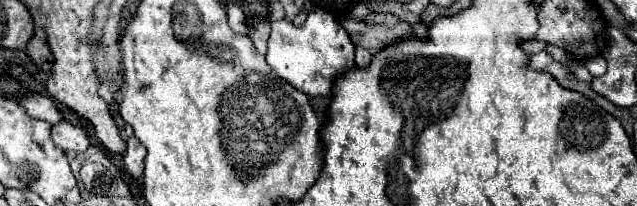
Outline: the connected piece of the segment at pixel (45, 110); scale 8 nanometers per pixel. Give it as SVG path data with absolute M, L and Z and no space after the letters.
M27 93L27 95L17 97L17 103L21 103L21 107L27 109L27 113L31 117L43 119L43 121L47 121L51 125L55 125L55 123L59 123L63 119L59 109L55 107L55 103L49 97L43 97L43 95L37 95L37 93Z

